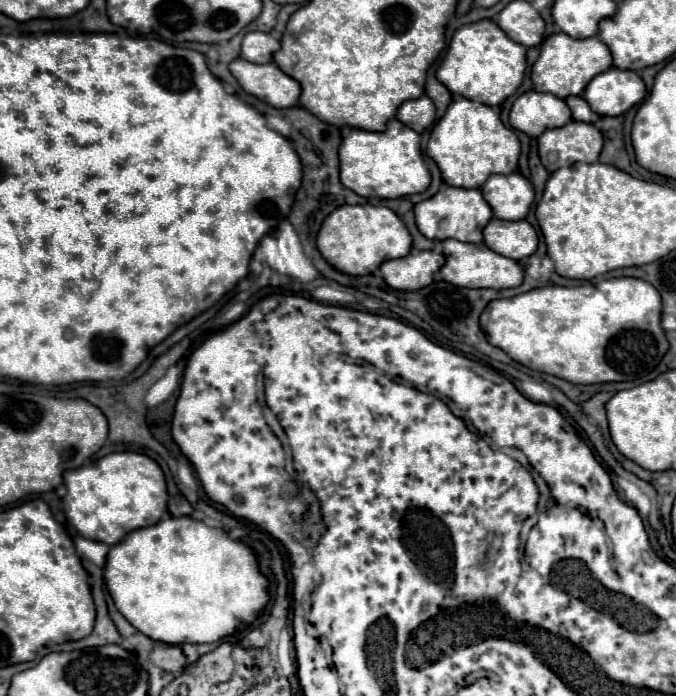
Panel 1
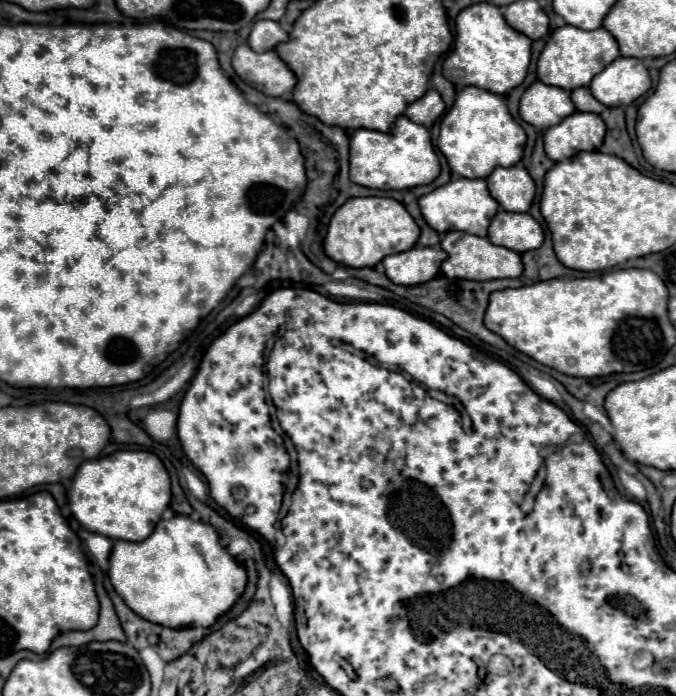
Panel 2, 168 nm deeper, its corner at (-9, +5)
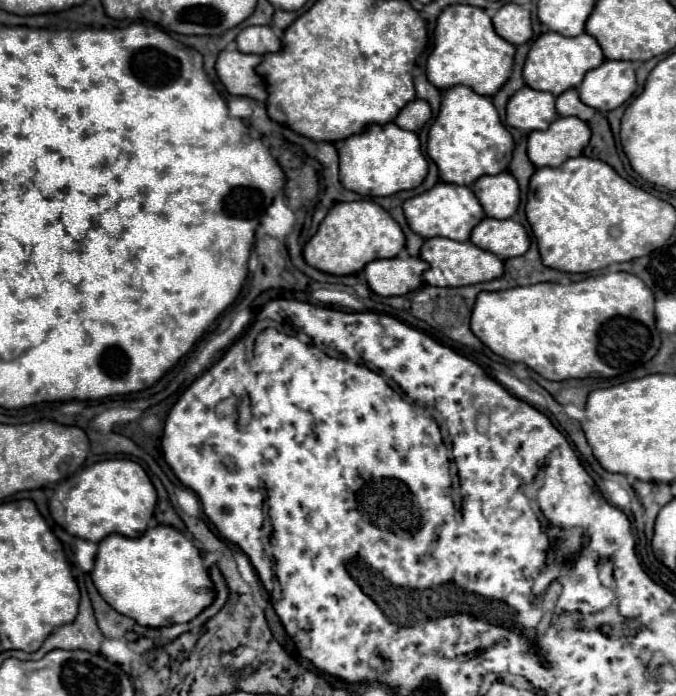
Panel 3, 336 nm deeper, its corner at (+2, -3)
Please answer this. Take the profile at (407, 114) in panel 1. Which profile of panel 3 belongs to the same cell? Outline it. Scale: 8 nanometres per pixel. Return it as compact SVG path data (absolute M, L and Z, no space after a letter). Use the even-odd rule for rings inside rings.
M413 100L409 102L395 118L395 124L399 128L411 130L411 132L419 132L427 122L431 120L431 106L425 100Z

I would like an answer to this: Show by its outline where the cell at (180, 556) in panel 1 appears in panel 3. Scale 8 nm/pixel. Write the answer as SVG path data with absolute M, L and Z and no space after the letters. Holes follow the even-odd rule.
M155 526L139 538L121 534L105 536L99 542L91 578L109 606L151 628L189 622L215 598L197 546L171 526Z

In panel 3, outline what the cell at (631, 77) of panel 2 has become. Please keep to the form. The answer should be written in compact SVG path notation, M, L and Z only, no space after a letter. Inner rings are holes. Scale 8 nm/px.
M605 60L601 66L589 70L577 92L585 104L595 110L609 112L627 102L637 90L633 62Z

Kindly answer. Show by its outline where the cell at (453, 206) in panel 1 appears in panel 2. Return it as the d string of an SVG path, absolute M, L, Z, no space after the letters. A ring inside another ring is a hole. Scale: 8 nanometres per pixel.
M454 178L448 184L436 188L434 192L422 196L418 200L424 220L430 228L438 234L446 234L450 230L462 230L476 236L486 236L492 218L498 212L498 202L490 196L486 180L468 180L468 178Z

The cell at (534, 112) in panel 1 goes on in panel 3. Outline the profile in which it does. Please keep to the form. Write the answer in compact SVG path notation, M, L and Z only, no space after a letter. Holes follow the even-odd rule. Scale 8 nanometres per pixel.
M523 86L507 102L505 122L513 128L525 132L545 130L555 118L555 96L551 92L539 92L529 86Z

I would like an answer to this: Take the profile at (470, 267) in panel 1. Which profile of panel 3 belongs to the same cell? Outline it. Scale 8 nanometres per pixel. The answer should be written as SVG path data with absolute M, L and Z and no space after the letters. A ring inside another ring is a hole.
M429 238L421 246L421 260L425 260L434 271L426 271L423 280L426 284L436 287L461 287L485 280L495 280L503 276L503 262L499 256L477 248L471 242L455 242L449 238Z

